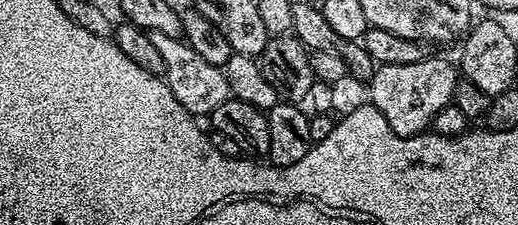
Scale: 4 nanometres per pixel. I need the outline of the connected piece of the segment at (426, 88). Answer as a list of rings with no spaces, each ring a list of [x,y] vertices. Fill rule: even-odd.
[[[437,56],[430,60],[411,58],[406,65],[382,64],[375,68],[367,81],[367,100],[379,110],[379,114],[383,114],[383,118],[387,118],[387,126],[391,126],[395,135],[420,136],[425,132],[424,128],[432,125],[439,110],[453,103],[458,79],[458,69]]]

